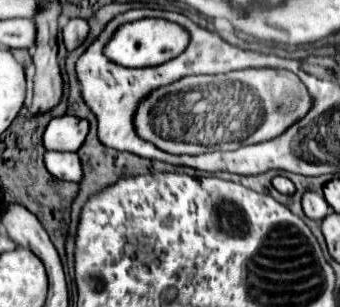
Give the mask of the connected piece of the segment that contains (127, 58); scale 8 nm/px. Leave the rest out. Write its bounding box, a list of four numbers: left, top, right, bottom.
[103,18,189,68]

